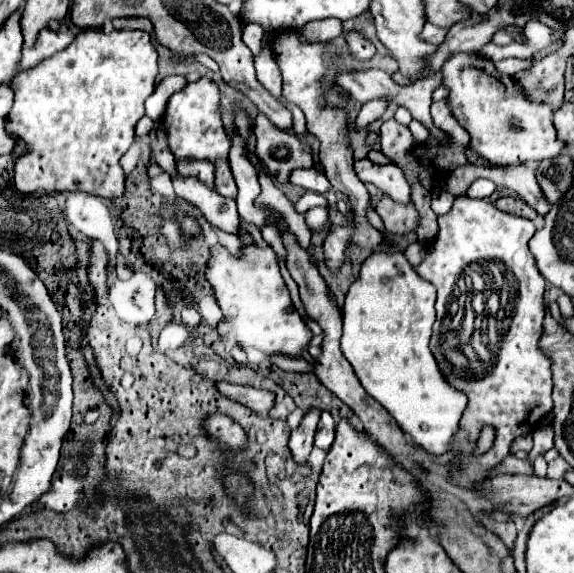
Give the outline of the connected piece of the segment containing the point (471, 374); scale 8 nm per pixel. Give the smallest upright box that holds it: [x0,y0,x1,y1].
[416,197,552,489]

